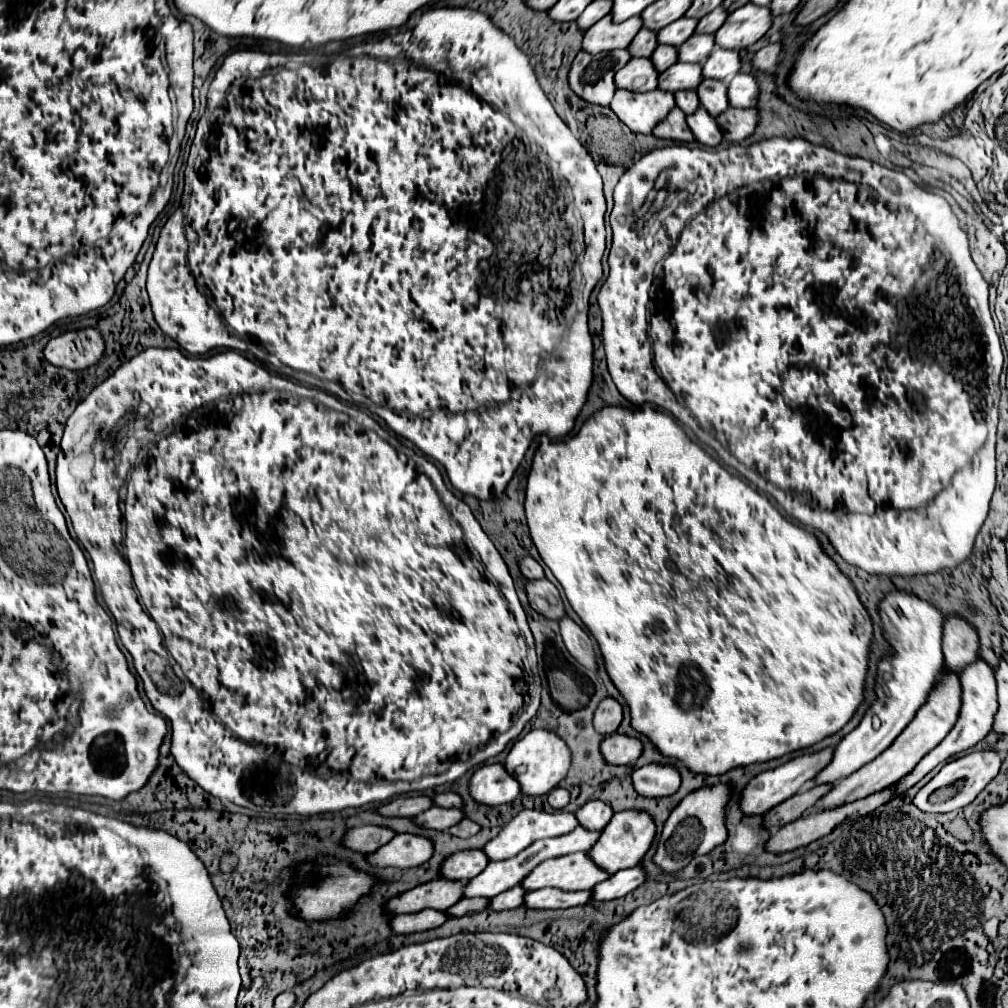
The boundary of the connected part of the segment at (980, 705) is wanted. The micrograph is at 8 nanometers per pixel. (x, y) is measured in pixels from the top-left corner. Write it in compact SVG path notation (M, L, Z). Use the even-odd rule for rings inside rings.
M978 657L972 665L964 667L964 671L960 673L962 675L962 709L960 709L960 717L954 725L954 729L944 737L944 741L940 745L936 745L936 749L932 749L914 769L910 775L904 775L900 781L898 781L898 795L908 791L914 783L918 783L928 771L932 771L936 765L944 763L948 757L952 755L958 755L970 747L974 747L978 741L982 741L990 731L992 731L992 725L994 725L994 715L998 713L998 695L996 695L996 675L994 675L994 667Z

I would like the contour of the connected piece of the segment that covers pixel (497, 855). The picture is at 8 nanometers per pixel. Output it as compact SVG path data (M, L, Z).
M524 809L502 829L498 837L484 845L484 853L488 853L490 861L504 861L516 857L520 851L524 851L538 839L566 835L578 825L580 823L574 813L546 813L536 809Z

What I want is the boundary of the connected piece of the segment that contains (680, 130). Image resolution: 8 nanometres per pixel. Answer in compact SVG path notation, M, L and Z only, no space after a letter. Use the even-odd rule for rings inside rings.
M672 109L672 113L668 113L668 117L664 121L660 121L652 133L656 137L674 139L674 141L688 141L688 143L696 141L694 133L690 131L690 127L686 123L686 113L682 109Z

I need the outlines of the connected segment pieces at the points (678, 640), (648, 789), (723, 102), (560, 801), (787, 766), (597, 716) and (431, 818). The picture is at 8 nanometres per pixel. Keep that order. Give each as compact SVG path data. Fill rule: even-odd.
M647 403L635 410L606 407L592 415L572 439L552 441L544 435L537 436L538 449L526 487L526 519L532 541L564 587L570 605L600 643L608 675L622 691L636 731L648 735L664 755L684 761L692 771L722 775L738 765L760 763L810 747L850 721L862 701L872 621L852 583L818 547L814 535L786 521L764 495L728 473L702 447L690 441L670 414L656 411ZM692 505L696 505L696 545L692 545Z
M650 763L632 773L636 791L648 797L668 797L680 789L680 771L670 763Z
M704 79L704 81L700 83L698 97L700 97L702 107L704 107L708 113L714 113L714 117L720 115L720 113L724 113L726 109L730 109L728 85L726 85L724 81Z
M556 787L556 789L552 789L550 795L548 795L548 801L550 801L550 805L552 805L554 809L562 809L562 807L566 807L568 801L570 801L568 789L564 789L564 787Z
M826 747L826 749L816 751L816 753L802 753L802 755L786 761L784 765L780 765L776 769L770 769L770 771L756 775L746 785L746 789L742 793L742 811L748 815L760 815L760 813L768 813L776 805L780 805L782 801L790 799L794 793L798 793L806 785L806 781L812 781L812 777L816 777L832 761L834 749L836 747Z
M606 697L600 701L596 713L594 713L594 725L596 731L610 735L618 729L618 725L622 723L622 705L614 699L614 697Z
M432 807L424 813L420 813L416 817L416 823L422 827L430 827L430 829L438 829L438 831L446 831L450 827L454 827L458 821L462 821L466 815L462 809L444 809L444 807Z

